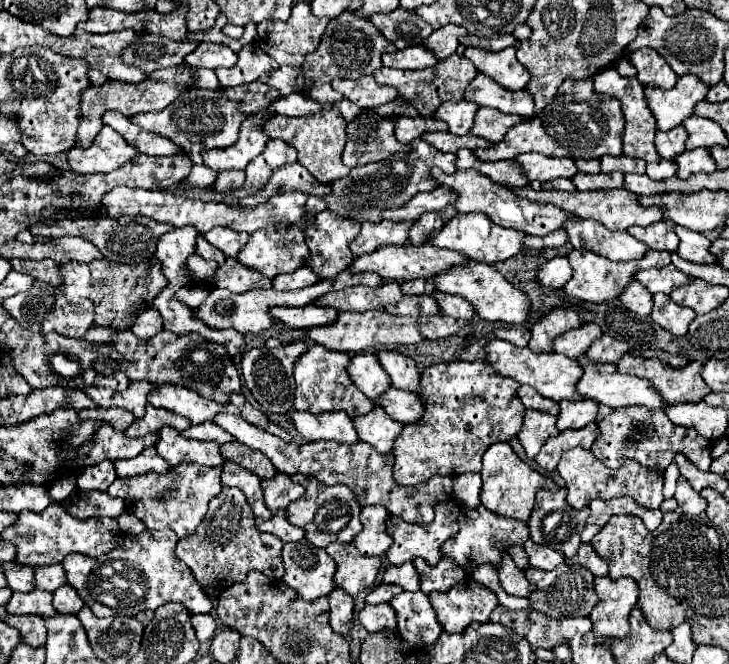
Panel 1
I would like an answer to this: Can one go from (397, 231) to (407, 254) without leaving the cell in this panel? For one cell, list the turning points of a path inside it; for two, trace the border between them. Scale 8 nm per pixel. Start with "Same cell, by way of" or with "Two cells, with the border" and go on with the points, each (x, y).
Two cells, with the border (354, 257), (374, 252), (379, 246), (385, 244), (403, 245), (409, 242)

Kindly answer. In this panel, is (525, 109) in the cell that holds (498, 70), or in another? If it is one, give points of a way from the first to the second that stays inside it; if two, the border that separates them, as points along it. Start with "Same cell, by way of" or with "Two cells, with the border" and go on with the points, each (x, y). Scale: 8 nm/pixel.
Two cells, with the border (478, 72), (482, 72), (483, 74), (490, 76), (490, 79), (493, 79), (495, 80), (495, 82), (498, 82), (503, 88), (512, 91), (525, 89)

